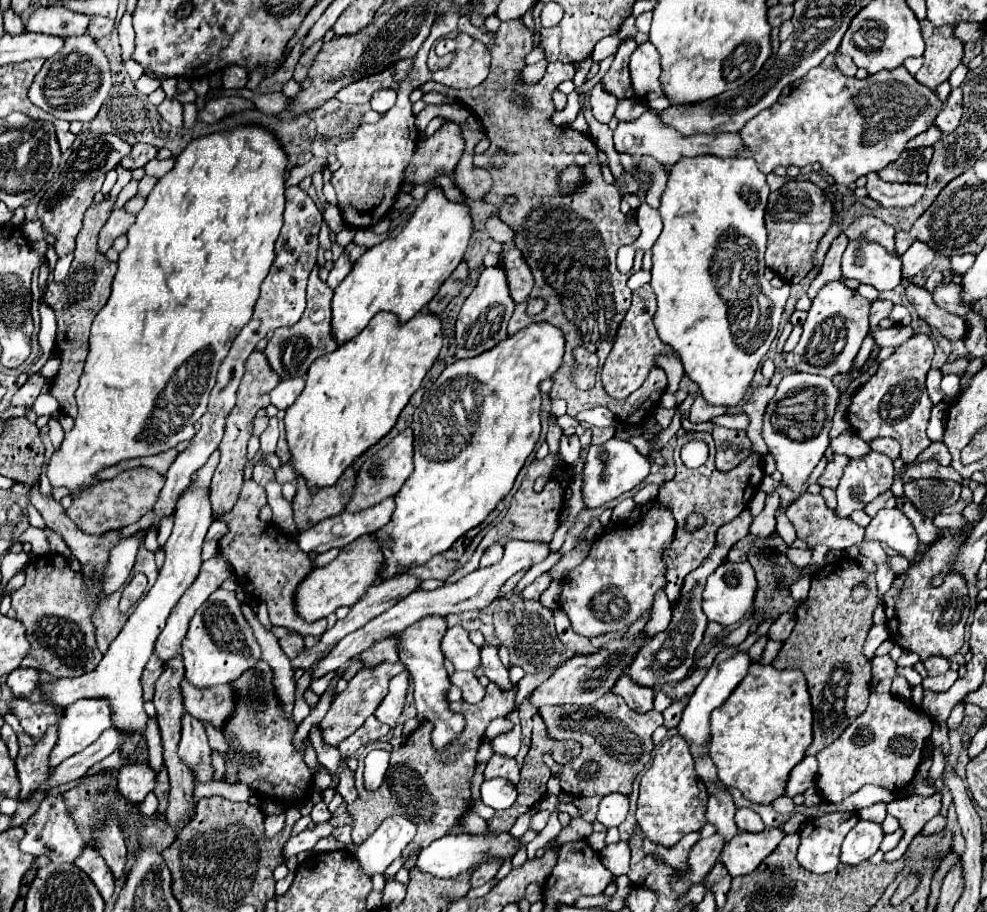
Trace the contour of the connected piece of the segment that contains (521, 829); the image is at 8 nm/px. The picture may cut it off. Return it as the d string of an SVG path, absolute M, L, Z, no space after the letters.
M527 811L525 815L521 815L521 817L517 819L517 823L513 825L513 829L511 829L509 833L511 833L513 837L521 837L521 835L523 835L523 833L529 829L529 821L531 821L531 813Z

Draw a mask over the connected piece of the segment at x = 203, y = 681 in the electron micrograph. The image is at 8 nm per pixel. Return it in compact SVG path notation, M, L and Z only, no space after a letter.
M217 589L195 611L195 615L189 623L189 631L183 639L183 663L185 663L187 681L193 683L195 687L211 687L211 685L219 685L219 683L231 683L233 679L239 679L245 671L257 667L259 659L261 659L261 647L253 635L251 625L247 623L247 619L241 613L241 603L235 599L235 593L225 591L225 589Z

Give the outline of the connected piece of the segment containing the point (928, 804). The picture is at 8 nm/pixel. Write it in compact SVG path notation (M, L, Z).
M935 793L931 797L907 795L903 799L887 803L887 813L899 821L904 835L895 849L884 854L884 861L891 863L901 859L907 845L910 845L917 833L923 829L923 825L929 819L933 819L939 811L941 811L941 793Z

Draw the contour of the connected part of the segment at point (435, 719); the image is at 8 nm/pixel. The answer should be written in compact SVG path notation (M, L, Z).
M429 615L425 619L419 619L417 623L413 623L411 627L407 627L405 631L397 633L397 649L399 649L399 661L407 667L407 671L413 677L415 683L415 705L417 705L417 719L419 721L431 721L435 725L433 729L433 747L443 751L447 749L447 745L457 739L465 727L465 719L459 713L453 713L449 709L449 703L445 701L445 693L451 687L447 671L443 667L443 653L441 653L441 639L447 631L447 621L437 617L437 615Z

